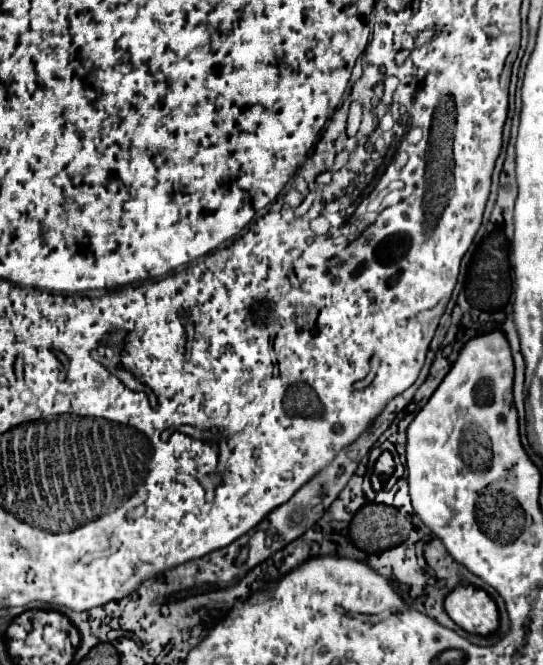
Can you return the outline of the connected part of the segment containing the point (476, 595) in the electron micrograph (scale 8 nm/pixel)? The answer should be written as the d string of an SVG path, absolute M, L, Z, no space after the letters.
M457 586L445 598L449 618L469 634L489 636L499 628L499 610L491 596L477 586Z

